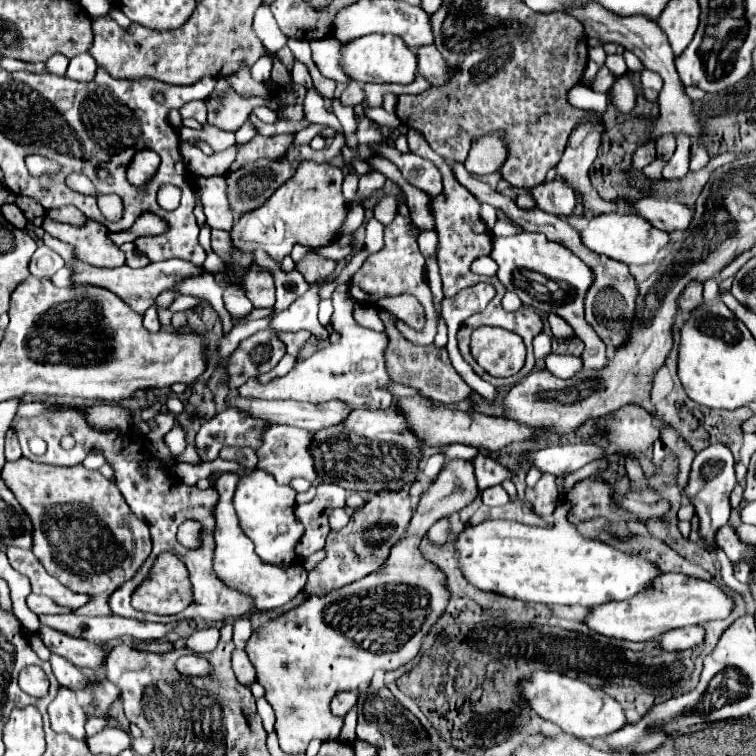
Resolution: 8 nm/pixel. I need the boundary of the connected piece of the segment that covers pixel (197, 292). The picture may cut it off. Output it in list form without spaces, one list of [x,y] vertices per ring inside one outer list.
[[[205,272],[188,277],[175,286],[175,291],[179,295],[194,296],[211,304],[222,320],[222,332],[230,334],[230,330],[234,328],[234,322],[224,307],[223,289],[217,284],[213,274]]]

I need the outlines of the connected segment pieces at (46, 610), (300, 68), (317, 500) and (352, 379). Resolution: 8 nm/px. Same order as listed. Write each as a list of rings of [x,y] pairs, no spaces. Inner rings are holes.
[[[30,593],[26,602],[28,607],[37,615],[40,614],[67,614],[72,612],[71,609],[67,607],[62,607],[57,605],[52,599],[47,596],[37,595]]]
[[[295,61],[291,71],[292,82],[305,87],[307,90],[314,88],[312,78],[305,64]]]
[[[320,484],[316,486],[316,496],[308,504],[296,506],[296,518],[304,524],[306,532],[296,546],[296,554],[302,558],[314,554],[324,548],[324,540],[328,536],[328,516],[334,508],[344,508],[346,490],[336,484]]]
[[[348,282],[338,284],[332,294],[334,304],[334,330],[340,332],[338,344],[330,344],[320,348],[316,354],[312,354],[308,360],[296,362],[296,366],[280,378],[274,378],[266,384],[258,382],[256,378],[250,378],[246,384],[238,388],[242,396],[252,398],[264,398],[264,400],[298,400],[298,402],[310,402],[310,404],[324,404],[330,400],[340,400],[348,404],[350,410],[362,408],[362,410],[386,410],[394,398],[384,390],[384,386],[390,382],[386,368],[384,368],[384,344],[386,334],[374,332],[364,326],[360,326],[352,312],[354,312],[354,300],[348,296]]]

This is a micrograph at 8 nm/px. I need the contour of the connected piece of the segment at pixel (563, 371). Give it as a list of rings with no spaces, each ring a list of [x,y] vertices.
[[[548,354],[548,356],[546,356],[546,368],[548,368],[554,376],[566,380],[566,378],[572,378],[572,376],[578,374],[578,370],[582,368],[582,358],[578,358],[578,356]]]

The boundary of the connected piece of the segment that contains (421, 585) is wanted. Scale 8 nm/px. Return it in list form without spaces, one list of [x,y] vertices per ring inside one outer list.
[[[450,460],[438,474],[436,482],[422,494],[412,514],[406,538],[390,550],[390,556],[376,572],[332,592],[308,596],[300,606],[282,612],[280,616],[268,620],[252,632],[246,644],[246,654],[256,668],[256,682],[266,690],[264,698],[276,712],[276,734],[280,748],[286,754],[304,754],[308,742],[314,738],[338,740],[344,720],[330,712],[332,698],[342,690],[358,690],[360,686],[370,684],[372,676],[378,670],[396,670],[418,654],[426,632],[442,616],[450,596],[444,584],[444,574],[420,556],[418,544],[434,522],[458,514],[462,508],[476,500],[478,492],[480,490],[476,486],[472,464],[468,464],[468,460]]]

